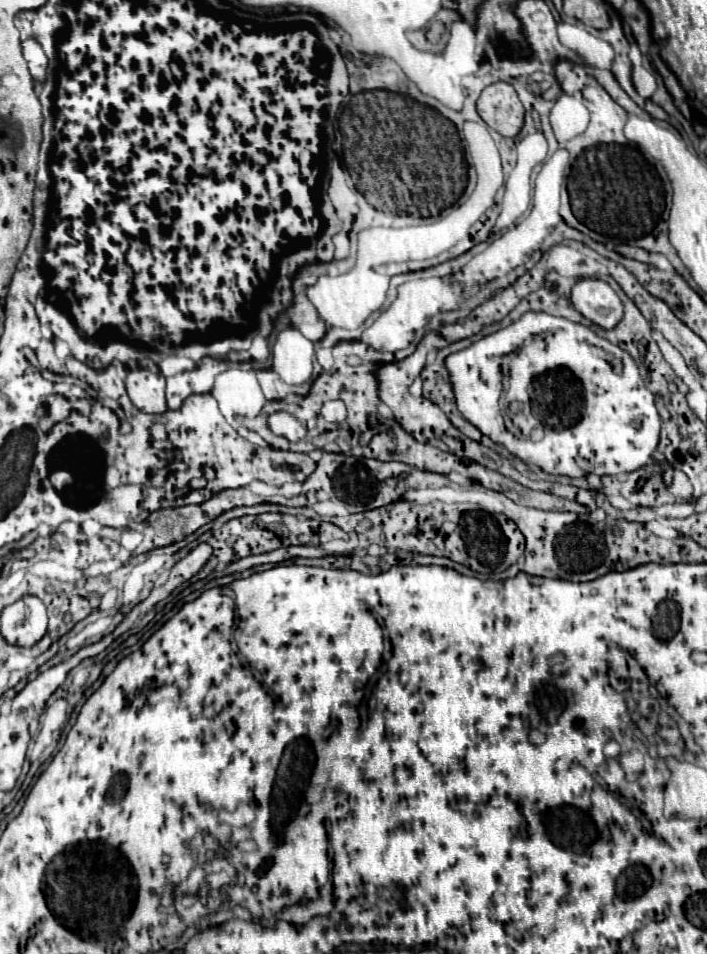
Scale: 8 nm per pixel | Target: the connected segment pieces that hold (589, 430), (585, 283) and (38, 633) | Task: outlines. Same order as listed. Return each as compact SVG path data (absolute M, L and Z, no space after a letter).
M525 312L517 322L509 324L507 328L501 328L501 330L493 332L491 336L485 336L485 338L473 342L469 348L465 348L461 352L449 354L445 358L445 366L449 372L449 380L453 384L457 408L463 414L463 418L467 422L471 422L477 430L481 430L481 434L489 436L493 442L503 444L513 456L521 458L525 464L539 466L543 472L565 474L565 476L587 476L587 474L605 476L605 474L633 472L633 470L645 466L647 462L651 462L651 456L659 444L659 414L657 414L657 408L653 402L653 394L647 390L647 386L639 374L639 368L635 366L635 360L627 352L623 352L619 346L597 336L589 326L575 324L567 318L551 316L547 312Z
M581 278L571 290L573 306L593 324L609 330L623 318L623 304L615 290L597 278Z
M23 596L1 612L1 634L9 644L33 646L47 632L45 604L37 596Z

